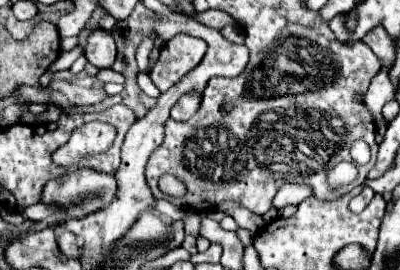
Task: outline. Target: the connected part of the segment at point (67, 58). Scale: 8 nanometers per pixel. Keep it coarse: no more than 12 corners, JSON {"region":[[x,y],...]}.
{"region":[[80,47],[60,53],[48,67],[52,73],[68,69],[78,57]]}

